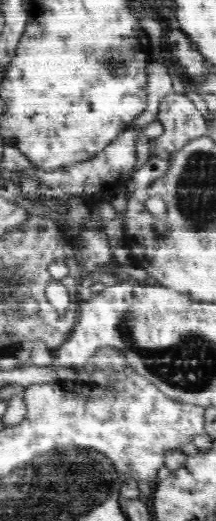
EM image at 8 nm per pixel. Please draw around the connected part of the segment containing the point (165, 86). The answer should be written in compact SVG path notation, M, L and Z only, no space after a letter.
M150 62L146 66L148 84L146 84L146 102L147 108L142 115L135 119L135 122L129 128L140 129L148 124L159 121L162 100L167 93L173 92L172 78L169 75L168 68L158 62Z

